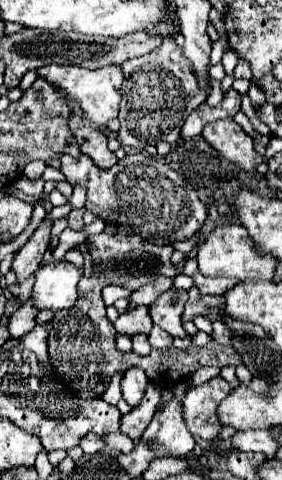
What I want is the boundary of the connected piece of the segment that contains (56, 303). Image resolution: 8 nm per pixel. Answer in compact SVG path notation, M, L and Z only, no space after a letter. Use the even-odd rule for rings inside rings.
M51 261L37 269L31 301L39 311L69 309L77 301L77 281L83 273L69 261Z

